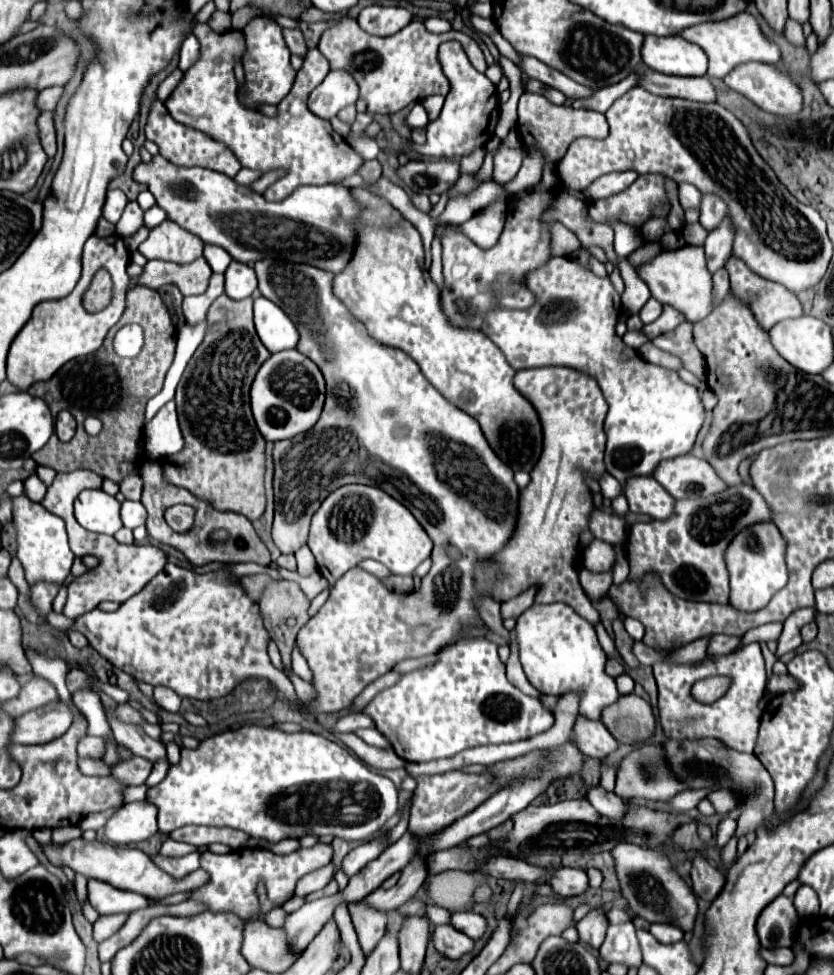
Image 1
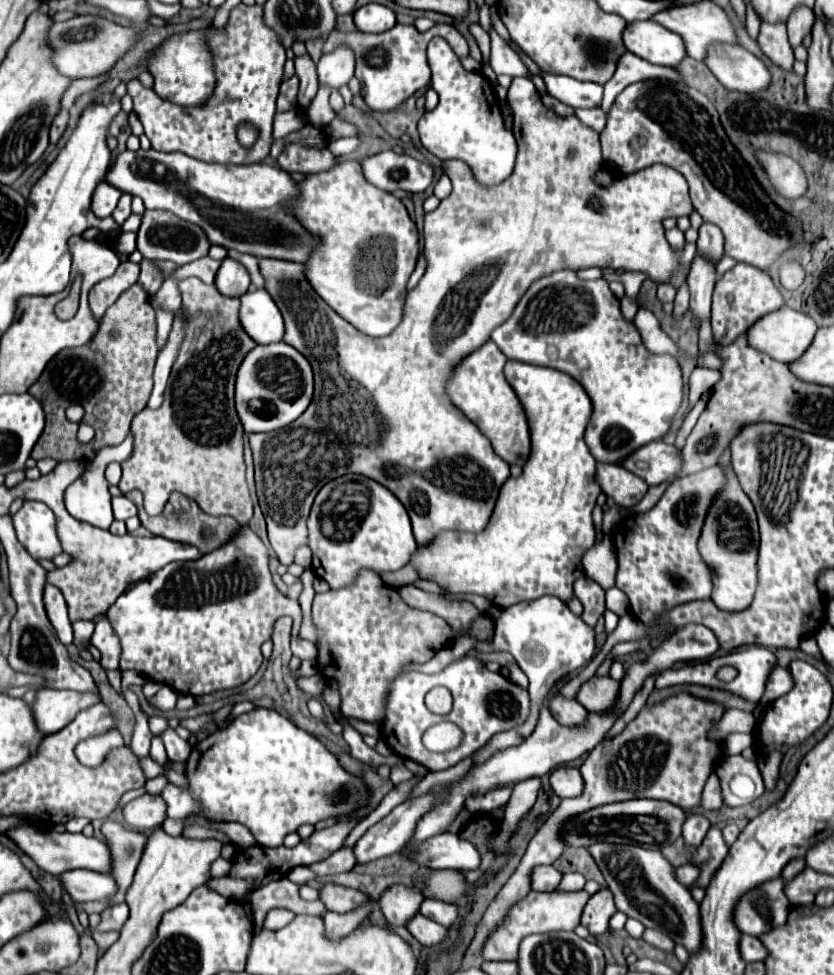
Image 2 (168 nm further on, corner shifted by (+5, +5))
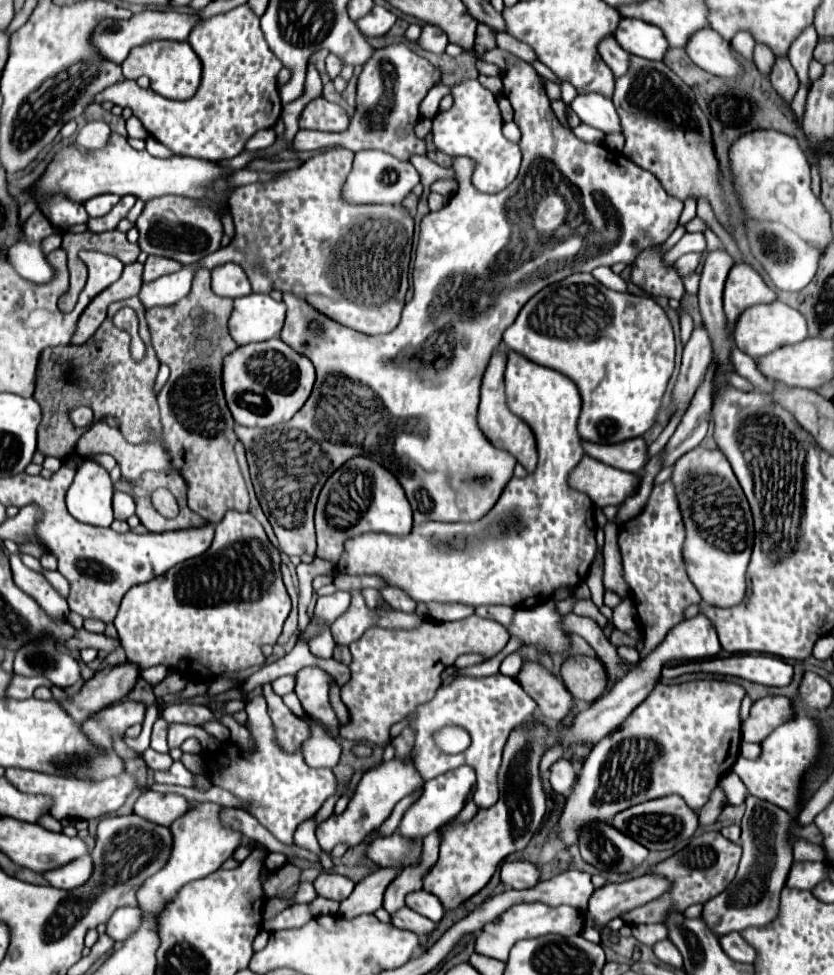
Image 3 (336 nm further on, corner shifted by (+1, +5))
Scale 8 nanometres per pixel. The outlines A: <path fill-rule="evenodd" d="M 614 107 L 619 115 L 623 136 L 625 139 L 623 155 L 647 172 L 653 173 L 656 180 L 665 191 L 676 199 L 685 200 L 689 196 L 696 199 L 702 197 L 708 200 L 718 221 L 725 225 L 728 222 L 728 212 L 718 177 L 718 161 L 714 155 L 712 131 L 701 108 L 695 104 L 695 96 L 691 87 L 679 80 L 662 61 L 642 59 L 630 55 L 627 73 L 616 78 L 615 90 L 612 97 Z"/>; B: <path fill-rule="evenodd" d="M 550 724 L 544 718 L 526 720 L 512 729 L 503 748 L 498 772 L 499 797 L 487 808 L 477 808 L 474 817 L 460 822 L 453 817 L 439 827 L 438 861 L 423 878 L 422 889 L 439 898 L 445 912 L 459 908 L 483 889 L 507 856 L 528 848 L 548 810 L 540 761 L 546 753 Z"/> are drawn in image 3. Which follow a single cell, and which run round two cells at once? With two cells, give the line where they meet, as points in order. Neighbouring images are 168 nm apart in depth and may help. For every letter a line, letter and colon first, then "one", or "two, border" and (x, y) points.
A: one
B: one

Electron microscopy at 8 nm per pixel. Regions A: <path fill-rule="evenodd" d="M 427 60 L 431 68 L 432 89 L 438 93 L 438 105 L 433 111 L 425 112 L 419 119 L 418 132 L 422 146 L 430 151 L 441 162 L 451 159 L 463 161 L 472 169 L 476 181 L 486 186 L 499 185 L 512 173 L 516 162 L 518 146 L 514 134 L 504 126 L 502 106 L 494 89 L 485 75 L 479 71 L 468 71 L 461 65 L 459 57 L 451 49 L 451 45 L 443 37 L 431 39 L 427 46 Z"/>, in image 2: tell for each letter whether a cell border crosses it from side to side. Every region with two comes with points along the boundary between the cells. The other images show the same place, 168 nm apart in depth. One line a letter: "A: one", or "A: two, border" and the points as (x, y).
A: one

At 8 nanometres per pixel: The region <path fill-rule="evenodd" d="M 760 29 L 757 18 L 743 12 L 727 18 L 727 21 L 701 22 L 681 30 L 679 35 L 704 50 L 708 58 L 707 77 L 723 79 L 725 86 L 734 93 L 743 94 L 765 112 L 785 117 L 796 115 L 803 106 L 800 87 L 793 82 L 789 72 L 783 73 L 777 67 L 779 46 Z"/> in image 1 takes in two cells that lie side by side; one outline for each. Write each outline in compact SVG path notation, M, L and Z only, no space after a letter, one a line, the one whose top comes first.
M743 12L727 18L727 21L701 22L700 25L681 30L679 35L704 50L708 58L707 77L723 79L731 73L732 69L736 69L736 66L744 62L779 63L779 46L764 36L760 29L757 18Z
M744 62L736 69L732 69L727 77L723 78L725 86L731 88L734 93L743 94L749 98L754 105L771 114L789 117L800 113L803 106L803 95L800 87L793 82L789 72L783 73L777 64L765 64L762 62Z

